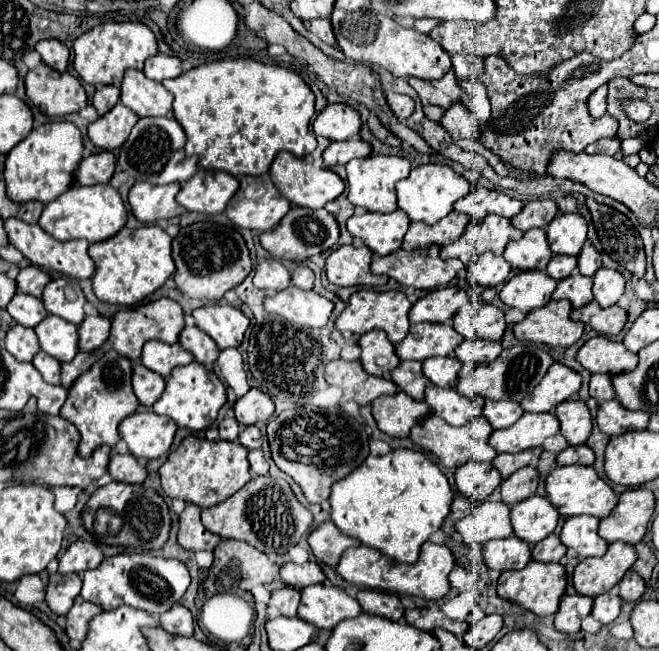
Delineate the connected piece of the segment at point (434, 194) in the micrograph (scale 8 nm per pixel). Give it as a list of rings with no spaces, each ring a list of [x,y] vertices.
[[[423,164],[413,168],[407,178],[397,182],[397,202],[399,202],[399,208],[405,210],[411,220],[435,224],[453,210],[453,204],[459,198],[463,198],[469,192],[469,188],[471,184],[453,168],[445,164]]]

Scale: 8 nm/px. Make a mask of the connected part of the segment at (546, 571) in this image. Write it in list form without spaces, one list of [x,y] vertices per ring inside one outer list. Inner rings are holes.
[[[531,560],[525,568],[521,570],[505,570],[499,576],[497,582],[497,594],[509,602],[515,602],[519,606],[523,606],[525,610],[531,610],[539,616],[547,616],[547,614],[555,614],[561,596],[565,594],[565,586],[567,586],[567,574],[563,564],[559,562],[537,562]]]

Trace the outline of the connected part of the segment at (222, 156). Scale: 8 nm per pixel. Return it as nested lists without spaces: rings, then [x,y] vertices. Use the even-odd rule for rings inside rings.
[[[231,58],[211,64],[201,64],[179,78],[163,80],[163,86],[173,92],[173,112],[177,122],[187,134],[185,152],[187,156],[199,156],[199,166],[207,170],[225,170],[233,176],[263,176],[269,172],[269,166],[277,152],[287,150],[297,158],[311,154],[317,146],[315,134],[309,124],[315,114],[315,96],[307,82],[293,70],[263,64],[251,58]]]

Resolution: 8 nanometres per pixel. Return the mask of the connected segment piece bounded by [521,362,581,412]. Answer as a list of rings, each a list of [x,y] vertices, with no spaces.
[[[553,362],[539,386],[531,392],[531,396],[521,400],[521,406],[525,412],[551,412],[563,400],[575,396],[579,388],[581,376],[575,370]]]

